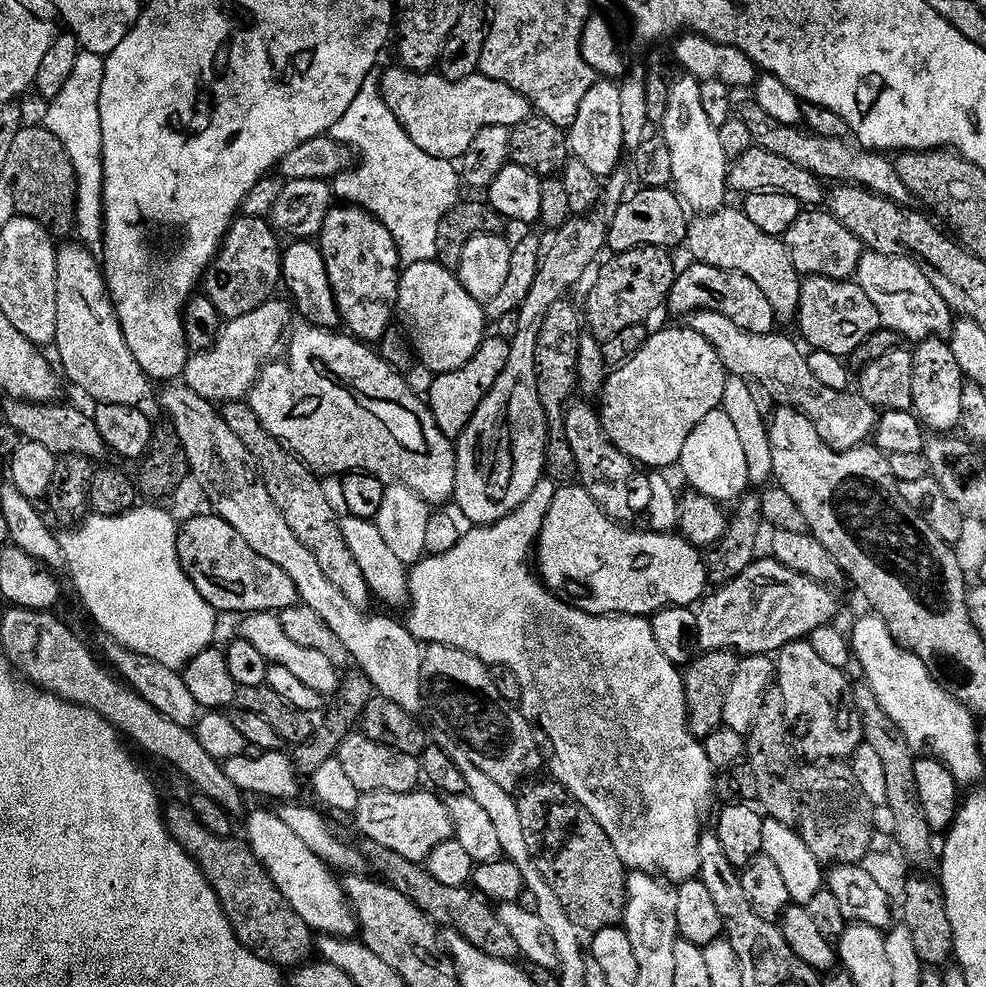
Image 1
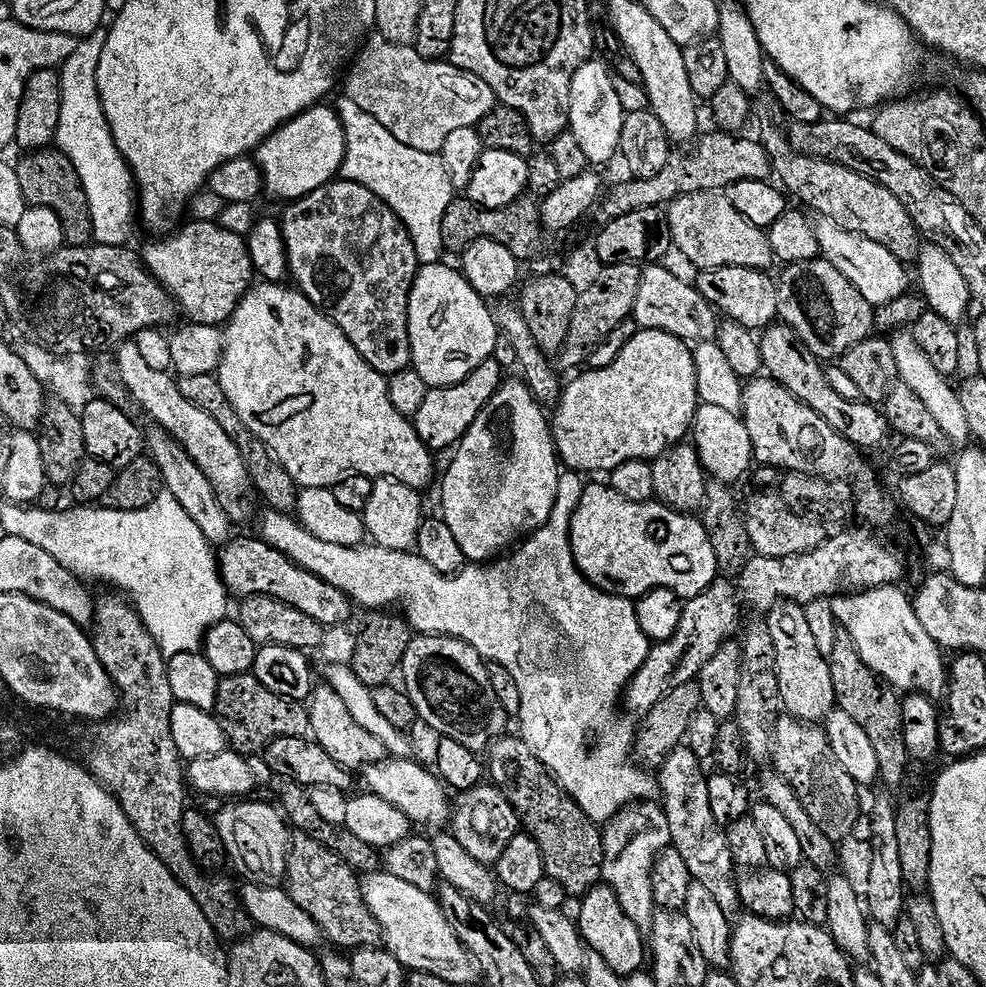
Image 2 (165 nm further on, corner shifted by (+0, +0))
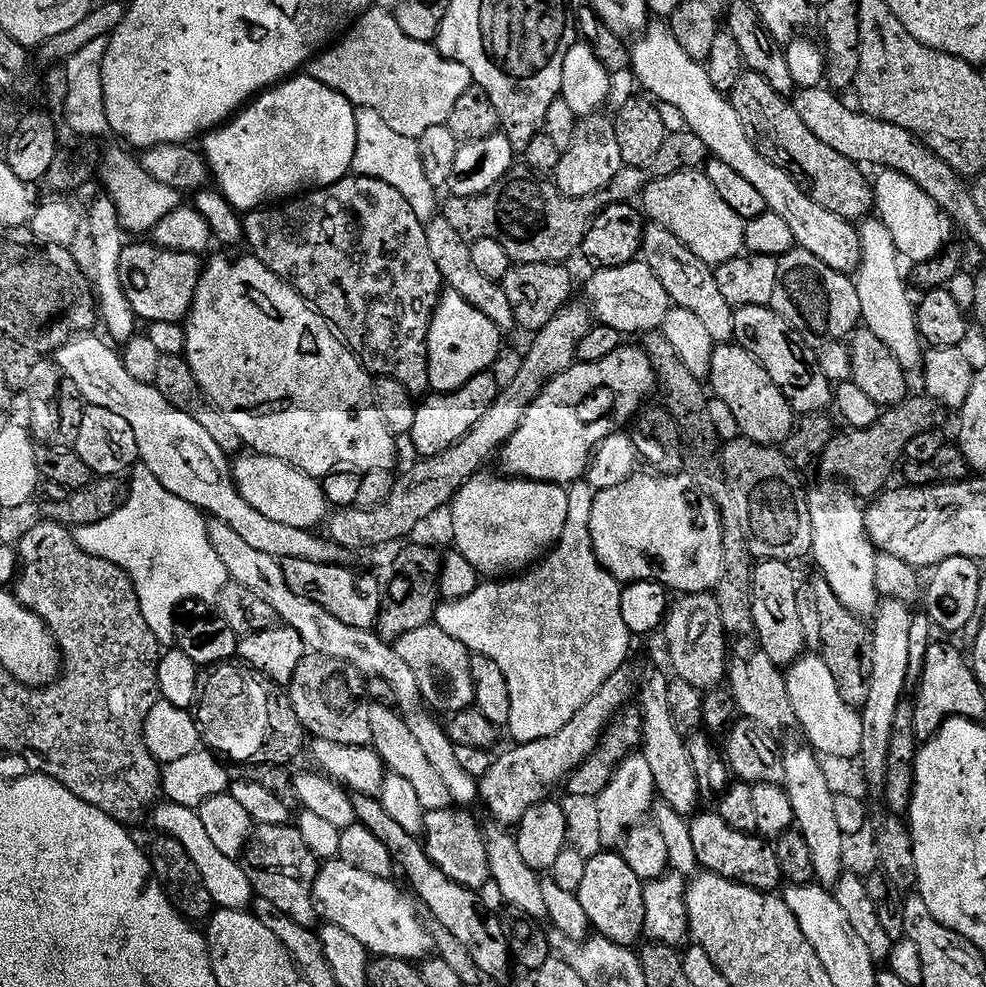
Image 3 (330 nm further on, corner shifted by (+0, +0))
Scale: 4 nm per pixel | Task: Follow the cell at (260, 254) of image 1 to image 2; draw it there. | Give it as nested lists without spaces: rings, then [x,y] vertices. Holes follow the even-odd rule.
[[[196,220],[191,223],[183,225],[184,232],[177,231],[167,238],[157,239],[160,240],[157,244],[150,245],[146,250],[143,249],[142,259],[155,280],[176,299],[181,313],[185,317],[188,315],[187,319],[191,323],[220,328],[232,319],[234,310],[238,310],[242,298],[253,286],[257,271],[252,265],[252,252],[248,248],[248,241],[245,237],[224,229],[219,222]]]

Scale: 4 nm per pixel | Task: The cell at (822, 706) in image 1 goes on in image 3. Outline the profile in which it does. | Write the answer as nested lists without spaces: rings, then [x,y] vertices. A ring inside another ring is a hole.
[[[761,560],[752,569],[752,617],[756,623],[755,639],[760,641],[760,648],[766,650],[770,662],[781,666],[791,666],[805,655],[802,621],[798,615],[798,581],[792,573],[793,565],[786,560]]]

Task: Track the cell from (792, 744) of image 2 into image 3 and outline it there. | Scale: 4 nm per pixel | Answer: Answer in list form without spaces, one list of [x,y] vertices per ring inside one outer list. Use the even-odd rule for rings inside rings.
[[[740,638],[731,645],[726,673],[726,684],[736,701],[739,715],[746,720],[758,722],[767,732],[780,734],[783,728],[797,727],[794,706],[790,706],[788,682],[781,665],[770,662],[766,650],[760,648],[755,638]]]

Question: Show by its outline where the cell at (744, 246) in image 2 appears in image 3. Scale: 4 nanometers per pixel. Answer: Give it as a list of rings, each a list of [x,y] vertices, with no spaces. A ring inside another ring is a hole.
[[[684,168],[678,174],[651,180],[642,193],[642,211],[651,223],[666,226],[702,262],[719,266],[738,258],[744,251],[746,221],[718,194],[707,171]]]

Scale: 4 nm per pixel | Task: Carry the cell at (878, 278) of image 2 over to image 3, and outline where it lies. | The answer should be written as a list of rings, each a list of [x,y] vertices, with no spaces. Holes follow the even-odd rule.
[[[649,23],[639,39],[631,45],[631,50],[631,75],[636,75],[637,82],[646,91],[653,92],[648,94],[659,103],[674,106],[678,114],[683,114],[688,123],[688,131],[702,138],[715,159],[726,162],[726,166],[733,168],[737,174],[742,174],[742,178],[747,178],[761,192],[762,198],[766,198],[768,211],[778,214],[778,218],[786,221],[786,226],[790,226],[799,247],[810,250],[814,258],[822,258],[830,270],[852,274],[859,269],[860,233],[857,225],[818,206],[818,202],[812,200],[789,172],[774,166],[764,157],[748,127],[742,118],[738,118],[738,110],[734,110],[731,99],[719,92],[714,82],[710,82],[707,67],[701,61],[690,58],[690,54],[678,46],[678,38],[674,38],[667,23]]]

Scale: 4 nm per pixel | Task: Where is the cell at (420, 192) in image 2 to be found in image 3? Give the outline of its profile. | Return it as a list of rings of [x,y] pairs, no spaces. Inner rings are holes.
[[[356,108],[356,125],[358,142],[354,150],[352,172],[357,176],[386,182],[386,186],[394,186],[394,190],[398,190],[398,194],[402,194],[402,198],[410,202],[410,210],[414,210],[420,220],[427,222],[436,219],[438,190],[430,186],[430,178],[426,178],[426,170],[422,170],[419,143],[390,130],[390,126],[386,126],[382,117],[369,108]]]

